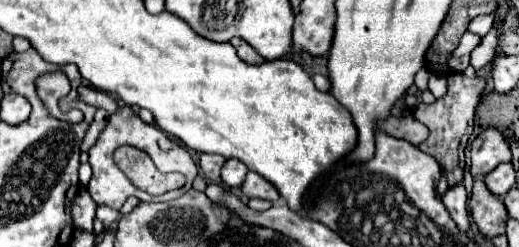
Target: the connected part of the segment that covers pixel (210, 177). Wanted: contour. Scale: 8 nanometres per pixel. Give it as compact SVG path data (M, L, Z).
M201 154L199 166L207 178L207 182L219 182L219 172L221 166L225 164L225 158L219 154Z

